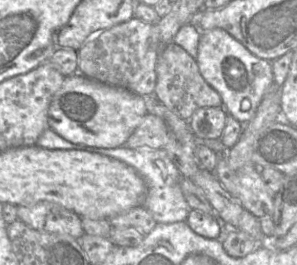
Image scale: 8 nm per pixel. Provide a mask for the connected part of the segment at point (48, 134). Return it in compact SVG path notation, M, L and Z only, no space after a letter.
M50 128L43 131L37 140L36 145L50 150L63 149L86 151L90 153L102 154L104 156L122 161L133 167L143 178L146 185L146 196L143 206L152 214L157 223L171 224L186 221L187 219L191 208L185 200L181 190L181 182L184 176L170 160L167 152L163 148L130 149L123 146L119 148L96 148L92 146L79 145L67 141Z

